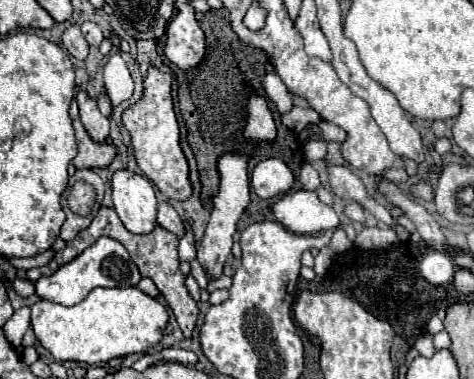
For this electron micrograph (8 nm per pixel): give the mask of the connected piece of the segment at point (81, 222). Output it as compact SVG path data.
M63 198L61 204L63 204L63 210L65 210L65 214L67 214L67 220L65 220L63 226L61 226L59 238L63 238L63 240L67 242L67 240L73 240L83 228L87 228L87 226L91 224L91 218L89 218L89 216L77 216L77 214L73 214L73 212L67 208L67 198Z

